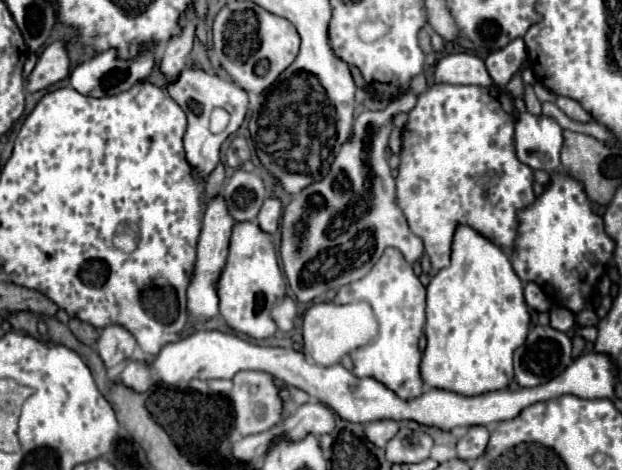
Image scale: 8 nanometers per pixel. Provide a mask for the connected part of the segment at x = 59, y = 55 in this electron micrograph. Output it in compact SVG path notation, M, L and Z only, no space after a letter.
M56 40L42 52L36 68L32 70L32 74L26 82L26 88L28 88L28 92L36 92L36 90L56 84L58 80L66 78L68 74L70 74L70 58L68 58L66 42Z

